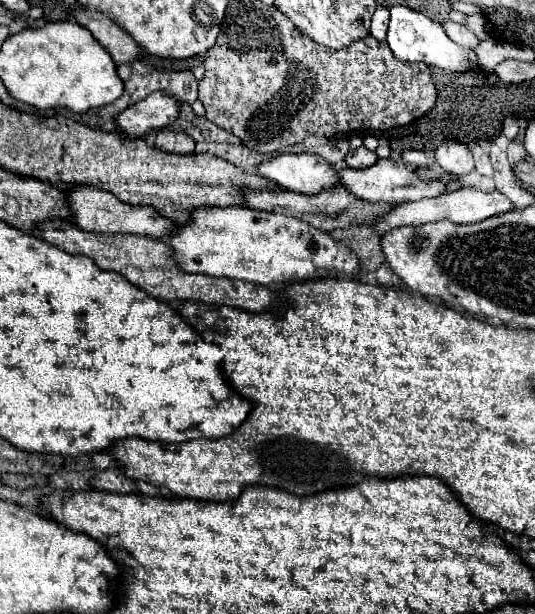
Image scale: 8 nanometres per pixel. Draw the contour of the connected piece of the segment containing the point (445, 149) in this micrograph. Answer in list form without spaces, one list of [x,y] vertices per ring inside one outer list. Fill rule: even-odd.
[[[448,140],[442,142],[436,148],[436,162],[440,164],[440,168],[444,168],[446,172],[452,172],[460,178],[468,176],[474,170],[474,156],[468,150],[468,146],[456,142],[456,140]]]

